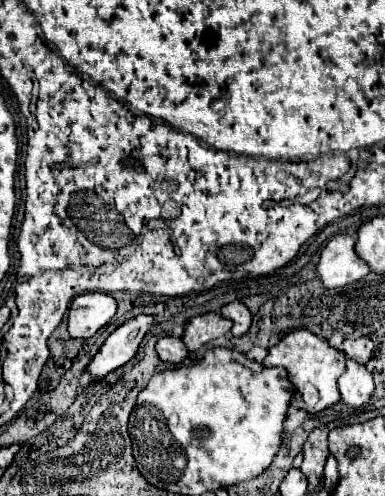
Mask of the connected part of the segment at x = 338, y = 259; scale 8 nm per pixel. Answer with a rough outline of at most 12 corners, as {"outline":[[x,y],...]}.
{"outline":[[335,235],[317,273],[325,287],[343,287],[369,273],[351,235]]}

